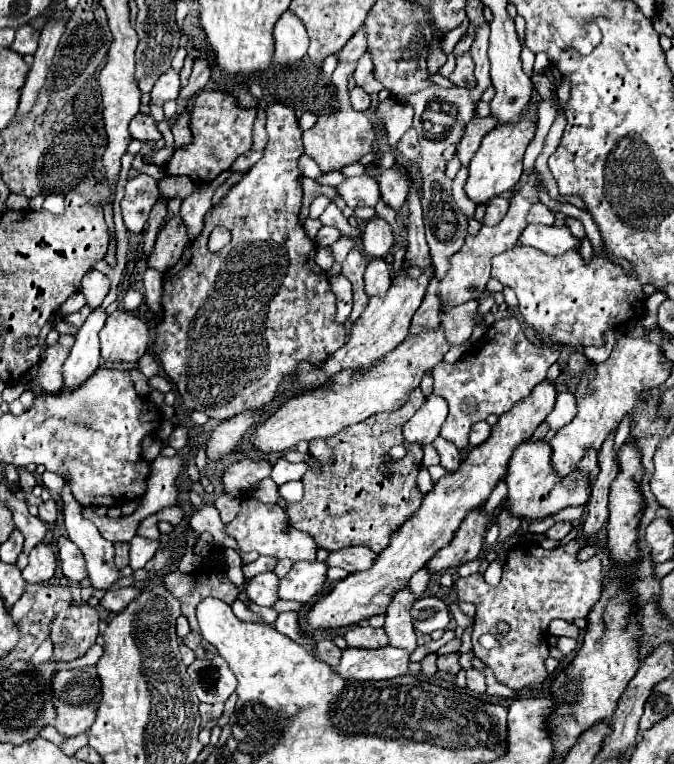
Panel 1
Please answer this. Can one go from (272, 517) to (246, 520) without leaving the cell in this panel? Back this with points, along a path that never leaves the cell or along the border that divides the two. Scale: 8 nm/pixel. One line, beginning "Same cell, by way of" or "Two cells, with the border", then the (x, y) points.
Same cell, by way of (259, 517)

